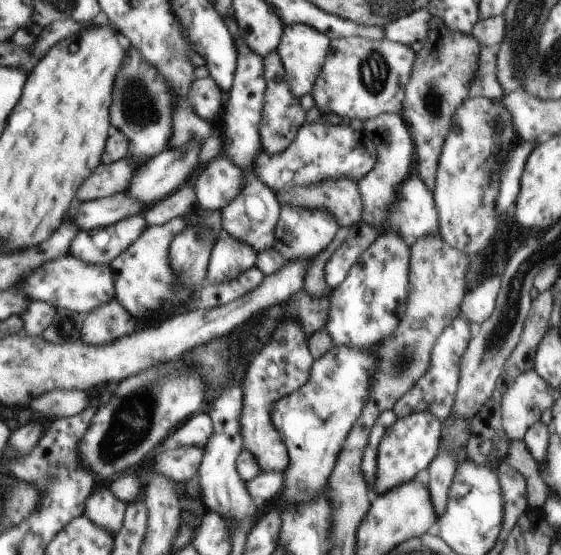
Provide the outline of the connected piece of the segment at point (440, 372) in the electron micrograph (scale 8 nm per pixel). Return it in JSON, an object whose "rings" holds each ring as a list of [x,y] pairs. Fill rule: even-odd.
{"rings":[[[461,314],[439,335],[431,351],[430,367],[392,408],[399,419],[413,413],[431,413],[442,421],[452,414],[454,400],[458,391],[460,360],[473,335],[471,324]]]}

